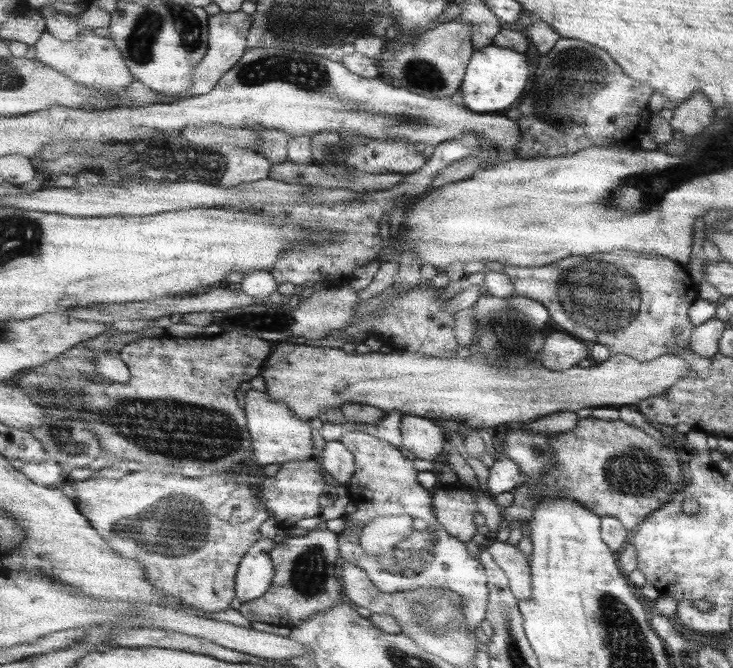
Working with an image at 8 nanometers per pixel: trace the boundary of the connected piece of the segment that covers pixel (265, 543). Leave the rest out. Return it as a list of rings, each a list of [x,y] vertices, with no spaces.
[[[261,538],[241,562],[237,574],[237,600],[241,600],[241,604],[259,600],[273,586],[277,568],[271,554],[277,546],[279,544],[275,540]]]

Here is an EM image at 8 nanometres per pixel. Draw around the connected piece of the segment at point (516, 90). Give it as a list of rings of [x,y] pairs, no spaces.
[[[501,46],[483,48],[473,56],[473,64],[469,64],[469,70],[465,76],[465,84],[463,84],[465,104],[471,112],[477,112],[477,114],[507,110],[523,96],[523,90],[527,88],[527,84],[531,84],[529,80],[533,78],[529,76],[531,76],[531,68],[525,54],[517,50],[501,48]]]

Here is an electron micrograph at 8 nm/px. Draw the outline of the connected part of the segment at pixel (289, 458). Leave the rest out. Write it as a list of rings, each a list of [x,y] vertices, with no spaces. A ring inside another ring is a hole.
[[[249,390],[245,396],[245,410],[249,418],[249,432],[253,436],[253,460],[255,466],[263,468],[269,464],[289,464],[289,462],[309,462],[315,460],[315,444],[311,436],[311,428],[315,422],[305,422],[289,404],[283,400],[275,400],[269,392]]]

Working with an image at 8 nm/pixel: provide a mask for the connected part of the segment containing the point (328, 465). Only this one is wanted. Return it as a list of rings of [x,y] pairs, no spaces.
[[[329,442],[323,448],[321,458],[325,472],[337,482],[337,486],[349,486],[349,482],[357,474],[355,454],[343,442]]]

